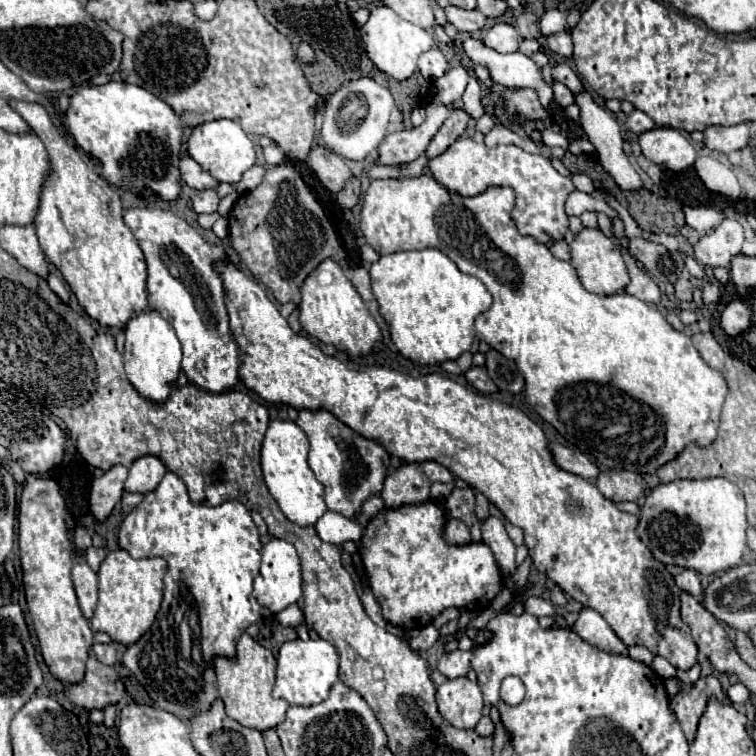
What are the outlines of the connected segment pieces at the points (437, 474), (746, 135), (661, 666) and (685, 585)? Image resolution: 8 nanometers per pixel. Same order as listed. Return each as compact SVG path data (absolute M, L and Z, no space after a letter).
M422 462L422 470L430 482L450 482L454 478L452 472L438 462Z
M738 124L738 126L710 126L704 130L704 144L710 150L718 150L724 154L742 150L748 146L750 142L750 132L748 132L748 124Z
M656 656L656 658L654 658L652 670L654 670L656 674L660 674L662 678L672 678L672 674L676 674L676 668L674 668L666 658L662 658L662 656Z
M682 570L678 576L674 576L676 586L688 594L692 594L696 600L702 598L702 586L700 586L700 578L694 570Z

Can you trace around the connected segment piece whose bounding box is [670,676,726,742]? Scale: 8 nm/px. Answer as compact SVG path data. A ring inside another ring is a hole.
M704 676L694 686L682 686L682 692L670 698L670 708L674 710L688 742L694 742L700 716L704 714L706 704L712 696L718 700L726 698L718 678Z

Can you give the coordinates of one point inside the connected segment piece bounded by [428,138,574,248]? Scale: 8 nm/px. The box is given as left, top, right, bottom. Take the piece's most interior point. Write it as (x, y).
(466, 168)

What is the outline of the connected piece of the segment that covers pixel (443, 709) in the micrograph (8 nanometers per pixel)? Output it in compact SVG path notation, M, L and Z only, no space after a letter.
M466 676L440 684L436 702L440 714L456 728L474 728L482 718L482 692L478 684Z

